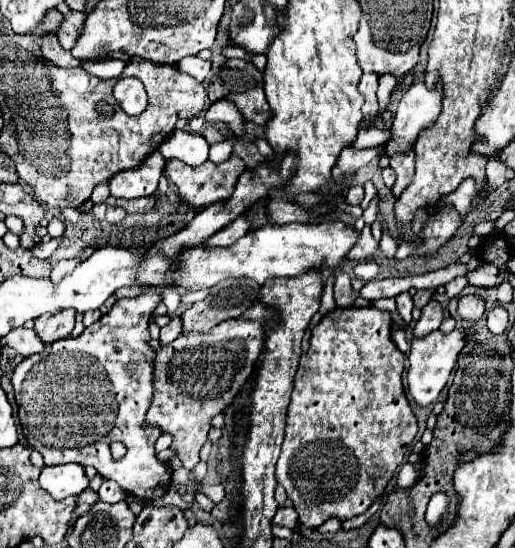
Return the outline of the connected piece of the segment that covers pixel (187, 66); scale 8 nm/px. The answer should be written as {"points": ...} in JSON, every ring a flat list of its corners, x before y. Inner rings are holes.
{"points":[[186,57,176,67,178,67,180,73,188,73,198,81,204,81,210,73,210,61,202,61,198,57]]}

